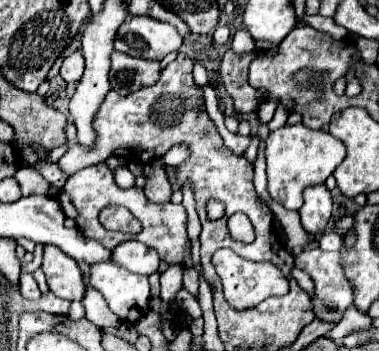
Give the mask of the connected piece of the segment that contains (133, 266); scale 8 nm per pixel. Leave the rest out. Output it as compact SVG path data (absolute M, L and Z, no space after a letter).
M132 239L132 241L120 243L112 249L110 261L128 269L130 273L150 275L158 269L160 257L158 257L158 253L154 253L154 249L148 249L146 245Z

